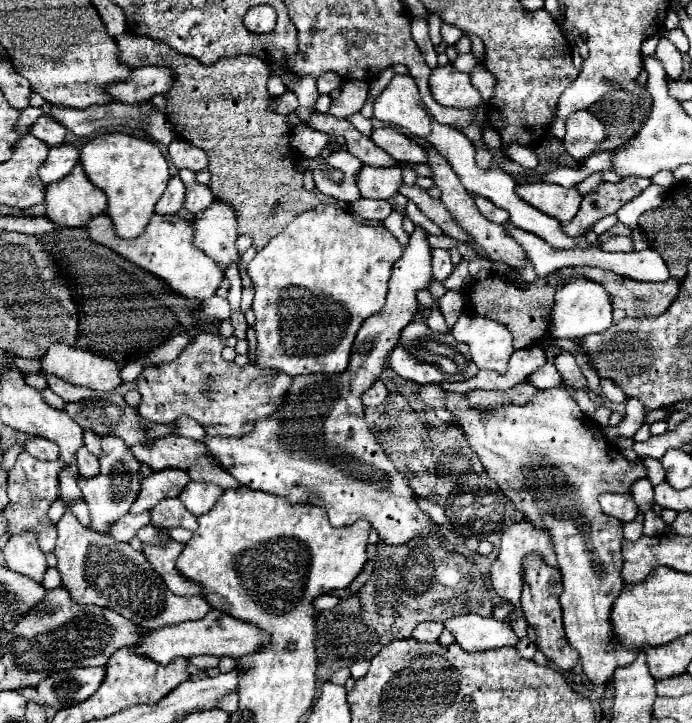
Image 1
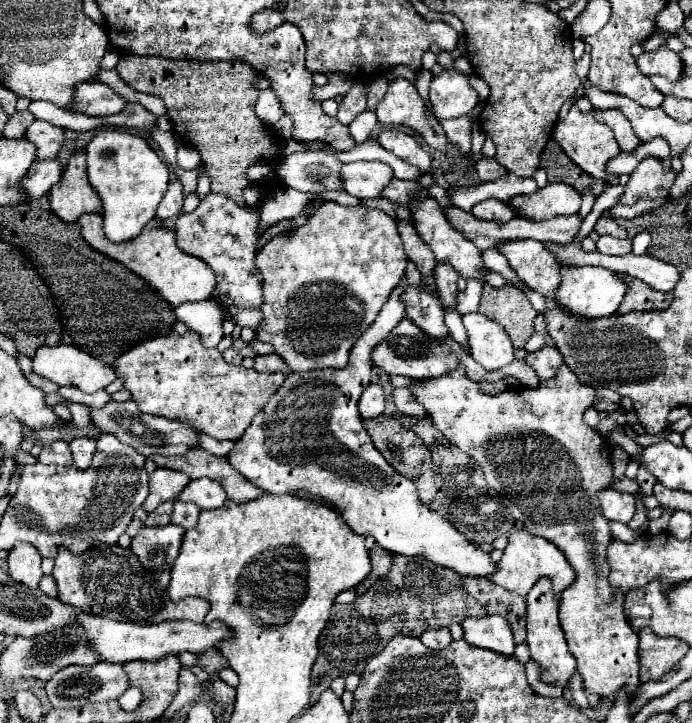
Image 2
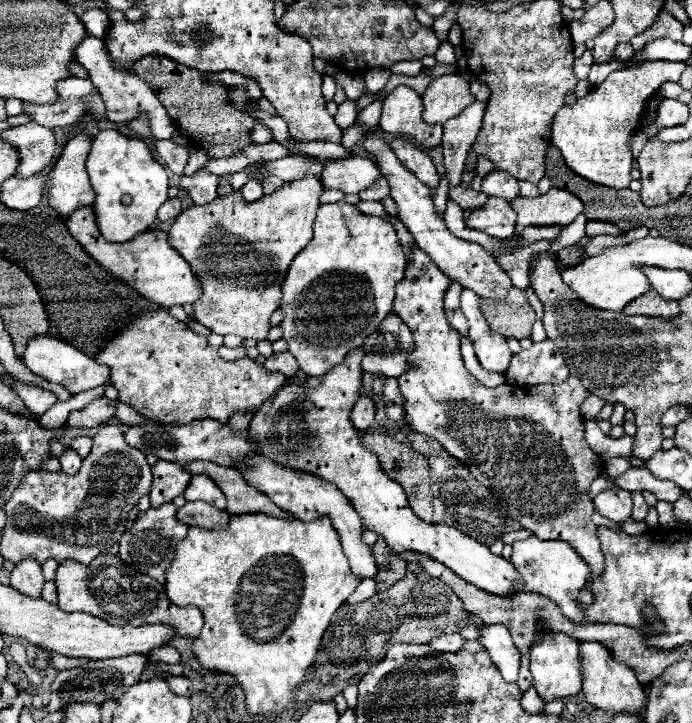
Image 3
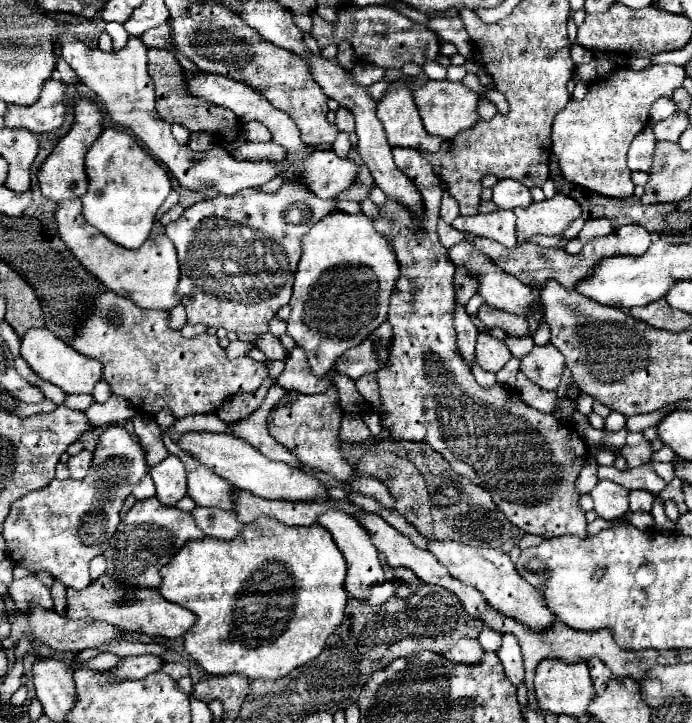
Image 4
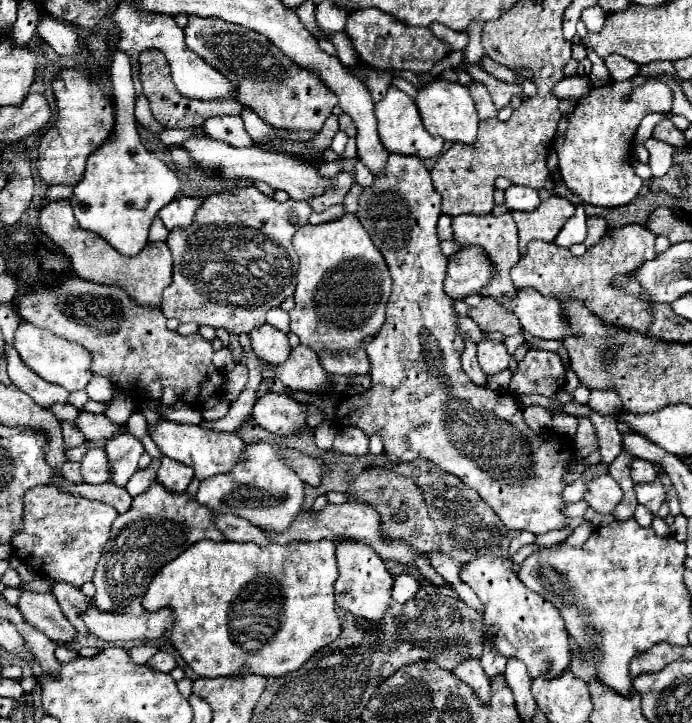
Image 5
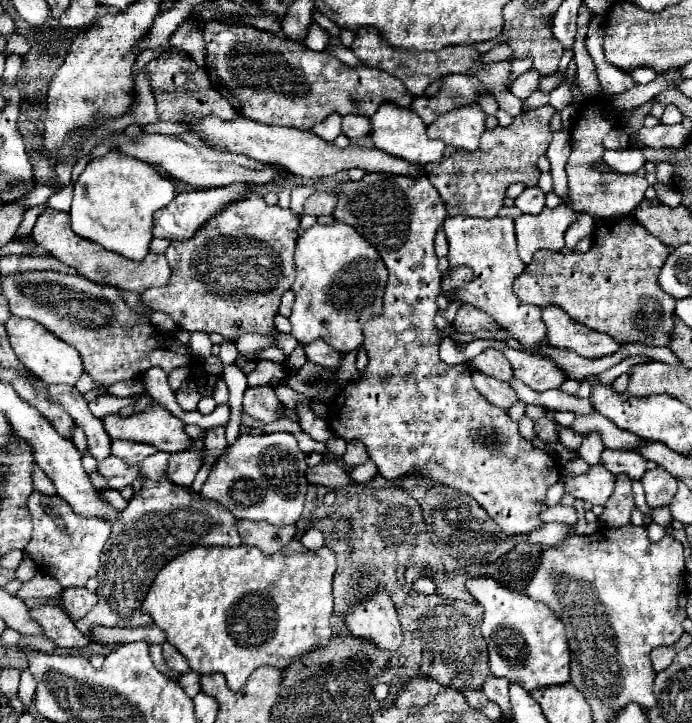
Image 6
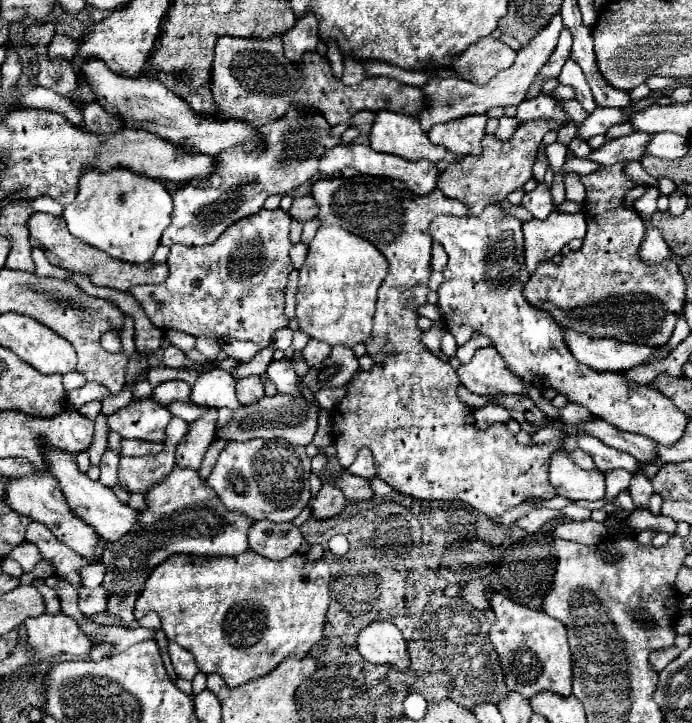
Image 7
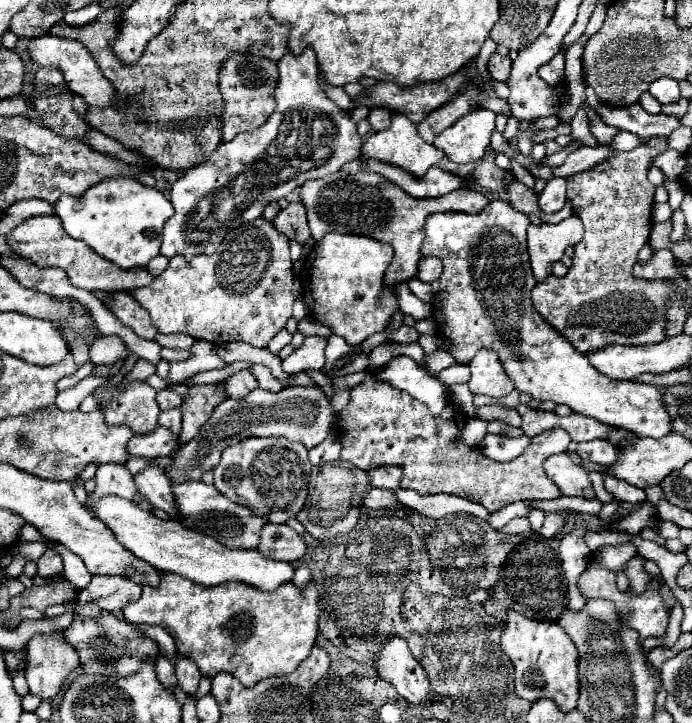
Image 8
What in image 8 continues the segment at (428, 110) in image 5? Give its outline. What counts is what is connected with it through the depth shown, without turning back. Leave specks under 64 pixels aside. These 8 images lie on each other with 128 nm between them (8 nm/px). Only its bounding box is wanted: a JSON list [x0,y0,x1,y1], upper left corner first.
[434,108,496,162]

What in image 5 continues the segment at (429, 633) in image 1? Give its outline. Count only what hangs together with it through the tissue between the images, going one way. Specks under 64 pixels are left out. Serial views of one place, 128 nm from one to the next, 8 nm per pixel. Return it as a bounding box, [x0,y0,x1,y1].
[452,658,490,702]

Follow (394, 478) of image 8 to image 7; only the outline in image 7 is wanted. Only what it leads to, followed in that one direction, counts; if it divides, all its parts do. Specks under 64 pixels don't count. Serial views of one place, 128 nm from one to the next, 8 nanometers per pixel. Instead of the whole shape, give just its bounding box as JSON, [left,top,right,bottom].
[348,448,376,478]

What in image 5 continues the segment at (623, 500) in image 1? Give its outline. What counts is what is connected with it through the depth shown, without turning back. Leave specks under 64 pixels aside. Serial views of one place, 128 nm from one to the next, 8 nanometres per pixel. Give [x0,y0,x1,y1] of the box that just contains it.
[584,474,622,514]

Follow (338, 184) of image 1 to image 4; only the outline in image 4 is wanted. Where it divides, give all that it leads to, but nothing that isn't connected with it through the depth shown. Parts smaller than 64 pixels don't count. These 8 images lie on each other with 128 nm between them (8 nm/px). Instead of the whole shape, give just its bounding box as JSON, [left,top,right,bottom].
[60,32,278,194]

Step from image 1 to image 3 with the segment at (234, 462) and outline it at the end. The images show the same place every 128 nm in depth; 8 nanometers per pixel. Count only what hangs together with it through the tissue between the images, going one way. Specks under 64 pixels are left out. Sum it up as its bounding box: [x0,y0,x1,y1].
[248,348,520,594]

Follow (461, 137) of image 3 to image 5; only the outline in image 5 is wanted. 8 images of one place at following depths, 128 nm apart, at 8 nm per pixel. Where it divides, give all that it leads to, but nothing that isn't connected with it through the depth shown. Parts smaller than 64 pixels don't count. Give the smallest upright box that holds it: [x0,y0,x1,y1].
[438,64,520,240]

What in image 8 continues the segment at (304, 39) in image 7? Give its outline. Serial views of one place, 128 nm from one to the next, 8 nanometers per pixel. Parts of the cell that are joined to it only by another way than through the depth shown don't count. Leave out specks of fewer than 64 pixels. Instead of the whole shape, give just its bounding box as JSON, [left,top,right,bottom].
[160,46,362,260]

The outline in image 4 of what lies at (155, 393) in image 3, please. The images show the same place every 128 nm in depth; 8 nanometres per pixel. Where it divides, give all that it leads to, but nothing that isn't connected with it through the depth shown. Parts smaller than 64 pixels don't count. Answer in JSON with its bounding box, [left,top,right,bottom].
[70,292,268,420]

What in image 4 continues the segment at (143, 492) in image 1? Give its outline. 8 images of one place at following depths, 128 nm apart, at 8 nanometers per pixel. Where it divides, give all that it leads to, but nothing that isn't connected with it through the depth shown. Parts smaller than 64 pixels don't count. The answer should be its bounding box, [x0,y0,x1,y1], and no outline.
[150,456,186,506]

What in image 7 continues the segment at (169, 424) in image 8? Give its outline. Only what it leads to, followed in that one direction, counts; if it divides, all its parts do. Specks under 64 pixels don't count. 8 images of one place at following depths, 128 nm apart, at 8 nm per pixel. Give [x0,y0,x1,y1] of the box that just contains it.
[118,418,188,494]

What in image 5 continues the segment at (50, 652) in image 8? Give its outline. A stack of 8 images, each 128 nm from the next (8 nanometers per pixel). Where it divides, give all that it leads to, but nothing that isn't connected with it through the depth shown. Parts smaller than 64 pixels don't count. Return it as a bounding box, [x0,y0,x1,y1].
[18,586,76,642]

